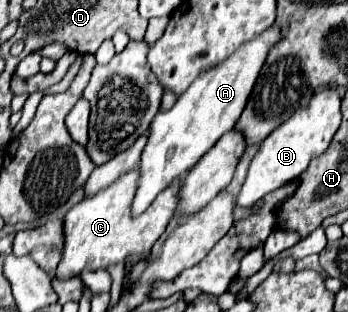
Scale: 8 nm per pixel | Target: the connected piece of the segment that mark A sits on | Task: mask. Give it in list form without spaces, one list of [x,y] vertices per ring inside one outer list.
[[[271,26],[255,40],[243,44],[227,62],[221,62],[209,72],[203,72],[175,102],[167,112],[157,112],[151,122],[147,144],[139,160],[139,182],[137,192],[131,202],[131,214],[137,216],[147,210],[147,206],[163,192],[173,180],[185,176],[201,156],[215,146],[215,142],[229,130],[233,130],[243,106],[247,104],[247,94],[259,76],[259,70],[267,58],[271,44],[279,40],[279,28]]]

